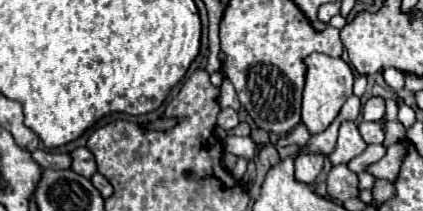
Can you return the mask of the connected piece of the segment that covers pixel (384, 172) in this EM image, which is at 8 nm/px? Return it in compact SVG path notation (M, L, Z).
M398 141L390 147L386 147L386 153L380 161L372 163L366 167L368 173L372 173L376 179L388 179L388 181L394 181L396 175L398 175L398 169L400 169L400 163L406 155L406 143L404 141Z

